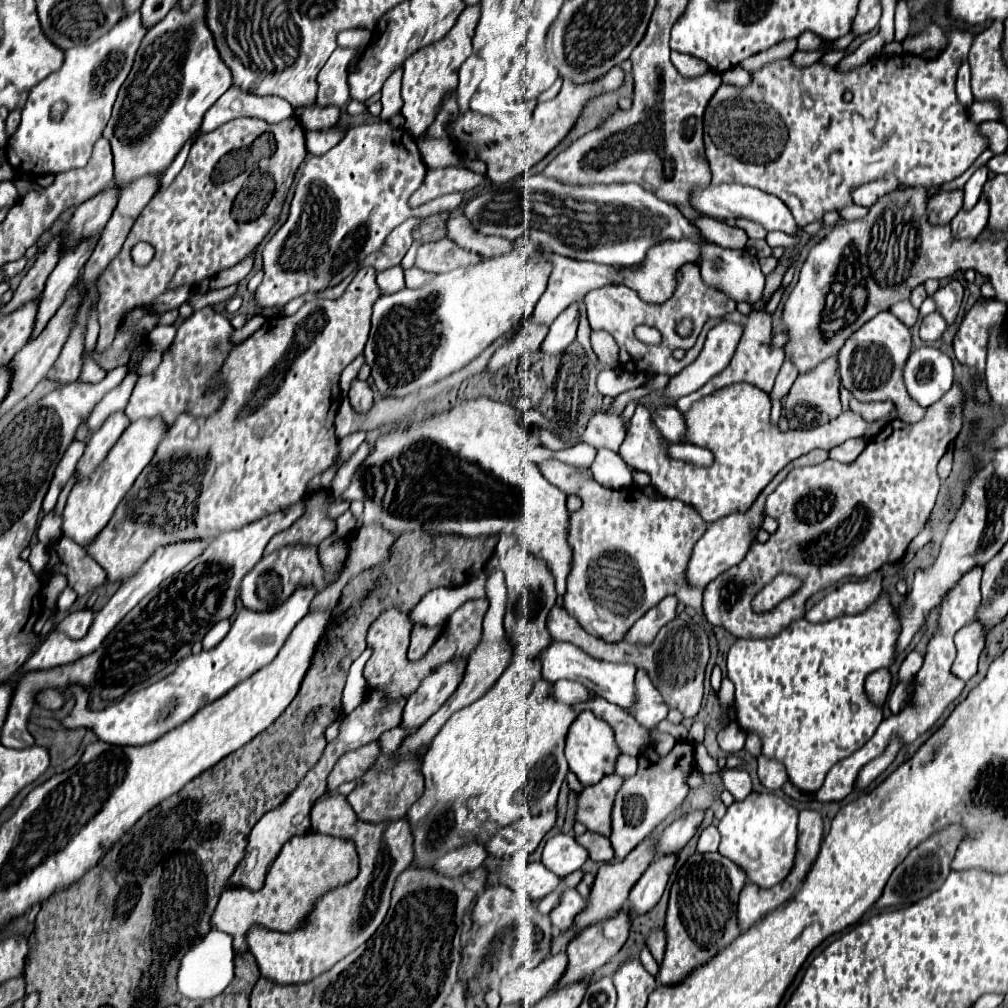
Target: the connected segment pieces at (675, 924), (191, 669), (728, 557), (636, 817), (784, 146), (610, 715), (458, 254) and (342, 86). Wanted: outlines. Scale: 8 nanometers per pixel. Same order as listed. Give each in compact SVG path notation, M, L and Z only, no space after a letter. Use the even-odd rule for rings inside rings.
M719 852L691 856L687 866L679 868L677 880L671 886L665 916L667 950L659 970L661 984L677 984L687 972L691 972L691 968L697 968L703 960L709 960L739 936L735 908L745 882L747 872Z
M299 588L285 604L273 612L251 612L243 608L231 624L229 634L213 650L203 650L199 654L183 658L175 672L147 688L131 690L108 709L92 711L87 708L85 700L77 700L73 712L63 720L63 724L71 728L93 728L99 740L119 746L147 744L151 740L157 740L171 728L187 722L205 704L219 700L237 684L253 676L259 668L269 664L289 638L295 624L307 614L313 596L313 588Z
M815 449L793 462L790 462L766 486L763 492L761 492L761 496L753 502L753 506L751 506L747 512L731 514L731 516L725 516L723 520L719 520L719 522L711 524L711 526L707 528L707 532L699 538L699 542L695 544L695 548L693 548L691 560L689 560L687 570L685 570L687 584L693 584L695 588L705 588L711 580L715 580L715 576L719 576L719 574L721 574L721 572L725 572L727 568L731 568L731 566L739 564L739 562L741 562L741 558L747 554L749 544L755 540L755 530L761 526L761 520L763 520L763 500L765 500L765 496L773 492L773 490L775 490L775 488L785 479L787 474L793 468L819 464L828 459L828 456L827 451Z
M679 740L669 754L661 756L651 746L639 756L639 768L633 776L625 778L611 812L611 844L617 858L625 858L639 842L643 842L687 796L687 778L695 770L695 746Z
M951 28L945 32L947 34L947 48L943 52L939 52L937 58L923 58L923 56L911 56L911 54L901 54L897 58L875 58L867 64L863 64L861 68L841 74L835 72L829 66L823 64L813 64L809 68L795 68L791 64L791 60L777 60L775 64L769 64L767 68L761 68L759 72L753 74L753 84L747 88L737 88L737 86L729 86L729 84L721 84L719 90L715 92L715 96L711 98L707 110L705 110L705 150L707 150L707 160L711 164L711 172L713 172L713 184L721 184L721 182L739 182L739 184L749 184L753 188L761 188L763 192L775 194L779 196L793 212L797 226L807 226L815 220L821 220L827 212L839 212L841 208L853 204L851 192L853 188L873 182L877 178L883 178L885 174L895 174L899 178L901 184L907 186L923 186L923 188L933 188L933 186L941 186L945 182L955 180L957 176L961 176L975 160L977 156L987 148L985 138L979 136L977 132L977 124L973 124L965 112L965 108L959 104L957 96L955 96L955 80L957 80L957 70L959 66L967 60L969 48L975 40L975 34L967 28ZM851 90L853 92L853 100L851 102L843 102L843 92Z
M601 697L577 703L573 705L573 709L577 713L589 709L601 720L605 720L615 732L615 742L617 742L621 754L639 756L649 746L649 730L639 726L631 714L627 714L625 710L619 712L619 706L615 706Z
M441 238L435 242L427 242L417 252L415 266L427 272L449 272L459 266L471 266L485 260L481 254L461 248L451 238Z
M337 48L327 64L319 72L319 94L317 94L317 106L337 106L343 108L349 104L349 84L347 84L347 70L355 55L361 50L349 48Z

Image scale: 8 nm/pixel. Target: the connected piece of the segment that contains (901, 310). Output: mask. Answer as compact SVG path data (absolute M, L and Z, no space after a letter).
M903 300L903 302L895 304L895 306L891 308L891 312L893 312L905 326L909 326L909 328L917 322L917 310L909 304L909 300Z

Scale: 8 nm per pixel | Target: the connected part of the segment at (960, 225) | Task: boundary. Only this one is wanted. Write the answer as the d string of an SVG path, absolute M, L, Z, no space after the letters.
M981 196L979 204L975 204L975 208L971 208L971 212L959 212L953 220L951 220L951 234L957 240L965 240L965 238L977 238L981 234L981 230L985 228L989 218L989 204L987 200Z

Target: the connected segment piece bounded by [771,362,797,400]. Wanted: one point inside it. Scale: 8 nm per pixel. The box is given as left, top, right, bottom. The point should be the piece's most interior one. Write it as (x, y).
(787, 374)

